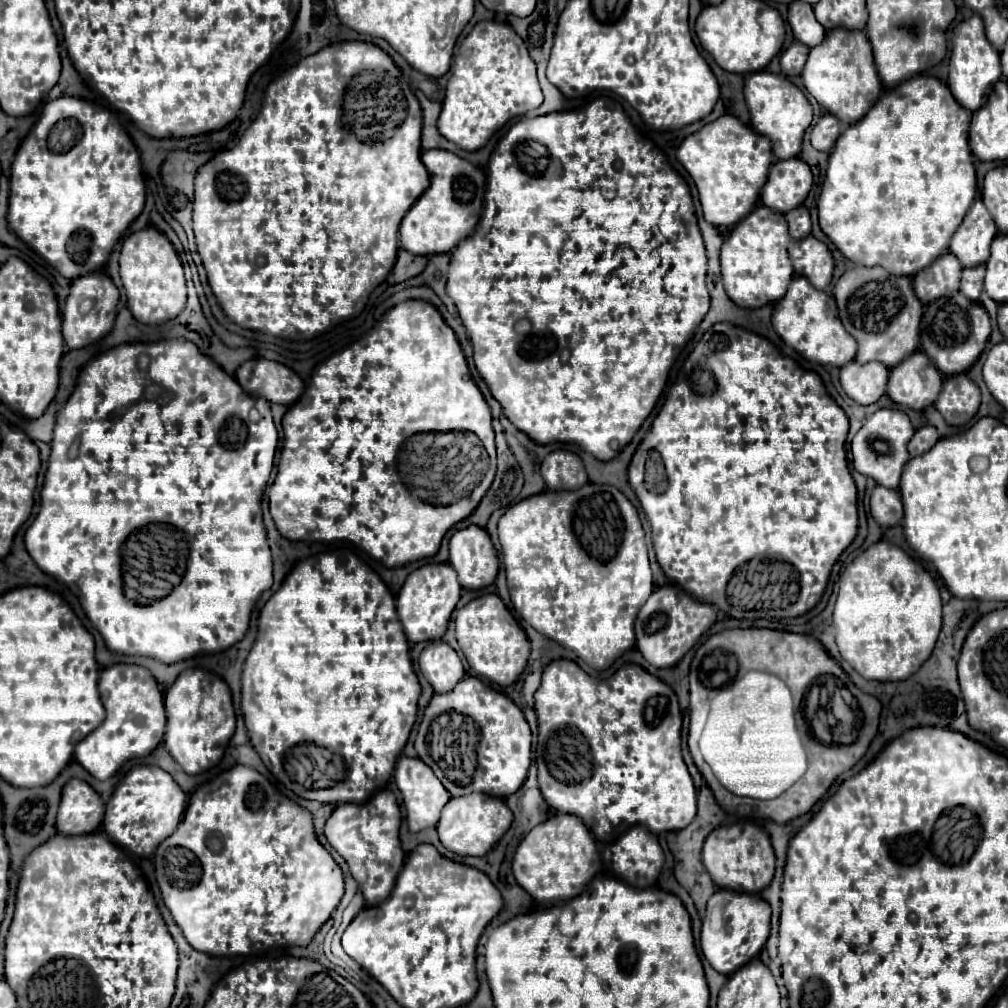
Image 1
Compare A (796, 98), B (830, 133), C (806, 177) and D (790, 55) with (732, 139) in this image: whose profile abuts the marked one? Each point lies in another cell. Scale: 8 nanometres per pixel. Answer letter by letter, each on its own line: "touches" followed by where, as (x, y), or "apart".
A: touches (766, 137)
B: apart
C: touches (765, 181)
D: apart

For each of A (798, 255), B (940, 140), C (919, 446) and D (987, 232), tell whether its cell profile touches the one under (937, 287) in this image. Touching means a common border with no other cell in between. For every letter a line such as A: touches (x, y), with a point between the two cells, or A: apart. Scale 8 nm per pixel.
A: apart
B: touches (930, 264)
C: apart
D: touches (957, 258)

